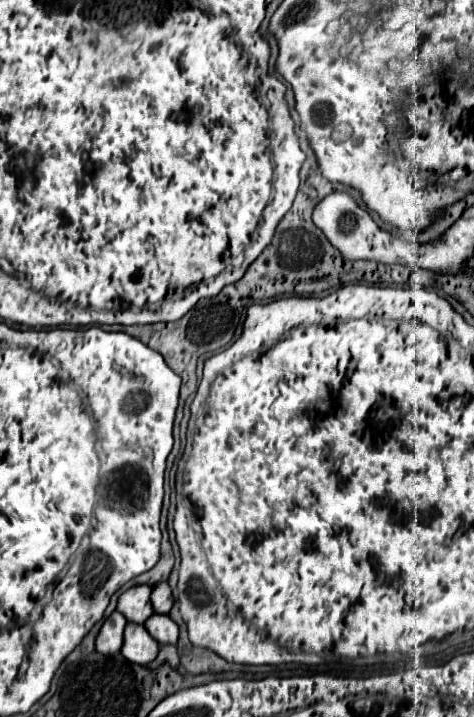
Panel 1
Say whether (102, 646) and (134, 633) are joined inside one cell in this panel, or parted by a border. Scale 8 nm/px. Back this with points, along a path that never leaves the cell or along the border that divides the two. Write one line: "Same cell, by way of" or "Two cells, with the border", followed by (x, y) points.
Two cells, with the border (121, 653), (121, 648), (124, 644), (125, 628), (127, 627), (128, 623)

